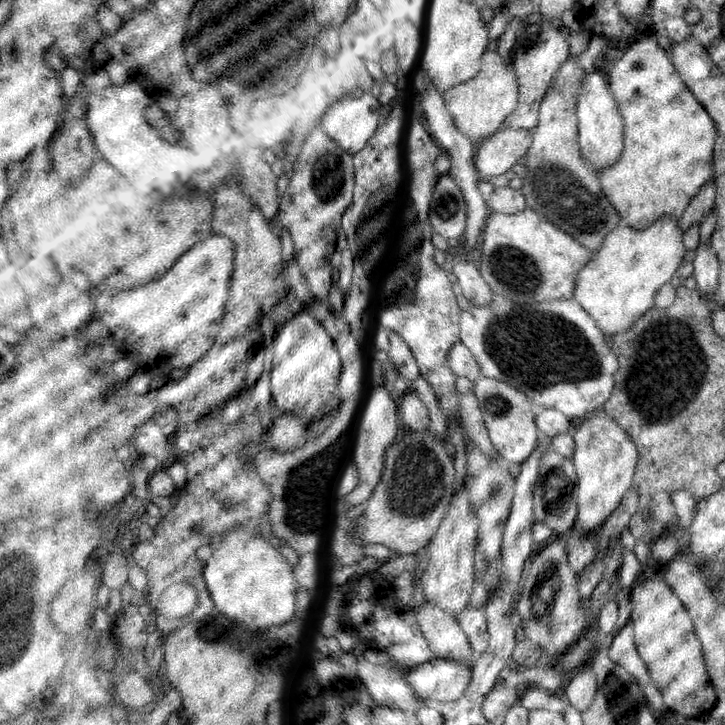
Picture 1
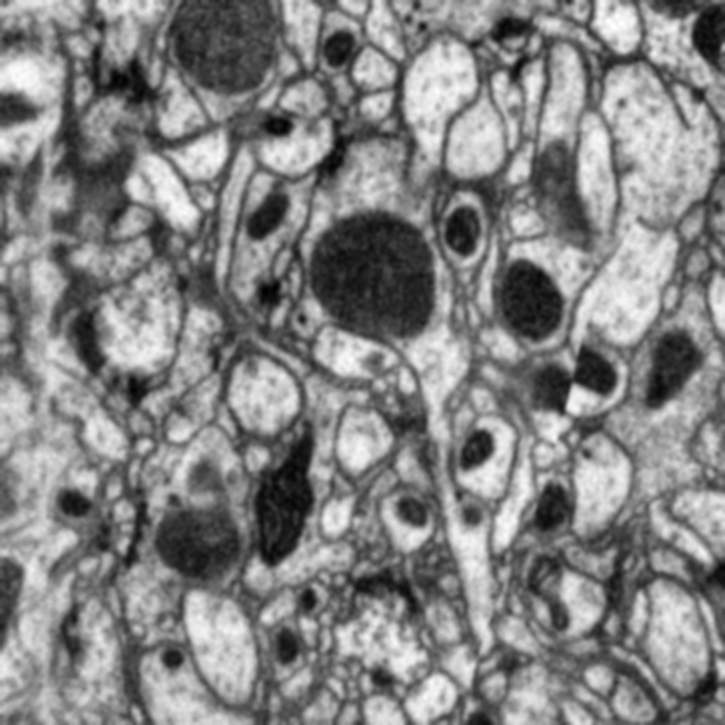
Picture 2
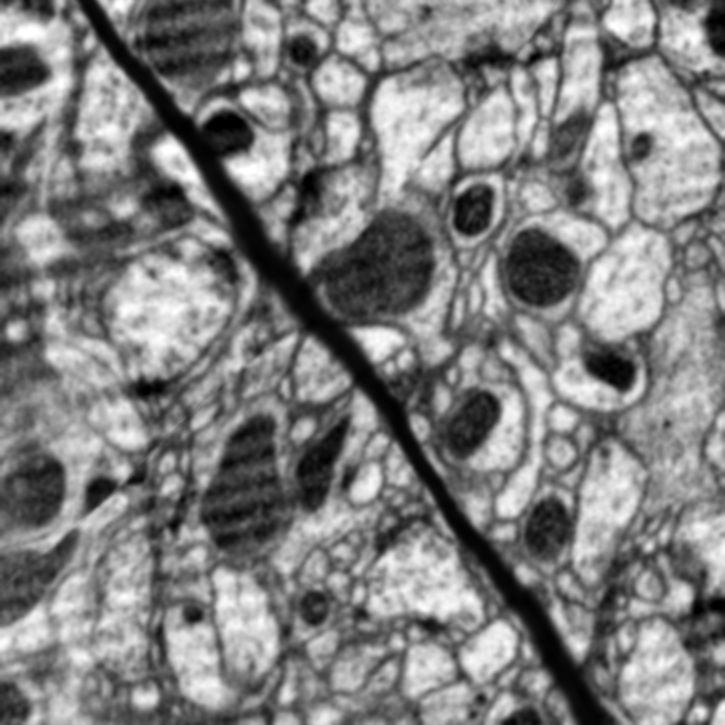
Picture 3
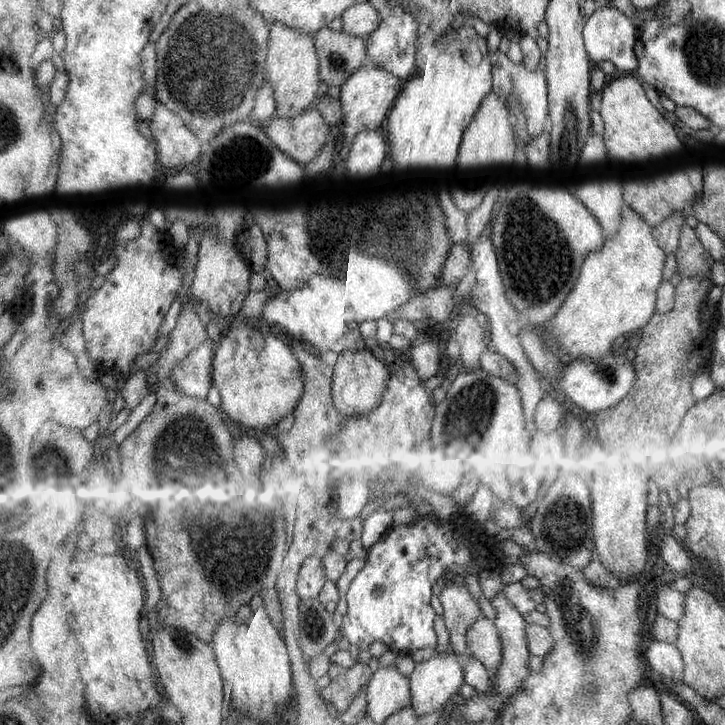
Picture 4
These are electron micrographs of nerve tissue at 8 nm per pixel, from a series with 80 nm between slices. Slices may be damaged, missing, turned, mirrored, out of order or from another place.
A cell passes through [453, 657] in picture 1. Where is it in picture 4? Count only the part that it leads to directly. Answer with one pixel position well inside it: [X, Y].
[485, 636]

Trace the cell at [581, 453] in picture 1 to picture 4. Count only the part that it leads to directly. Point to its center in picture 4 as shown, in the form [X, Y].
[621, 492]

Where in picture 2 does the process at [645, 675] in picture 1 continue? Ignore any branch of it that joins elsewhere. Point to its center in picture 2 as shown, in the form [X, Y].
[636, 626]

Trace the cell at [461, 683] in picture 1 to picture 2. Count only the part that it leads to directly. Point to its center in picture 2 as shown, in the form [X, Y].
[438, 695]

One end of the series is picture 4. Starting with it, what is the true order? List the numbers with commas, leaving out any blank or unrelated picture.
4, 3, 2, 1

